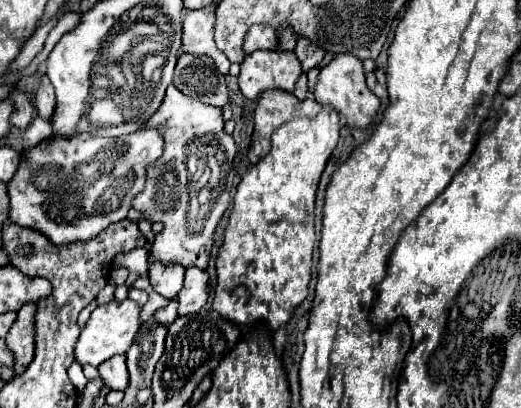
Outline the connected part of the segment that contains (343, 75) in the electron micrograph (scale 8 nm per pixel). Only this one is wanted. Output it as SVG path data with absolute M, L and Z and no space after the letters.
M337 54L319 74L315 88L315 100L319 104L331 104L339 116L345 118L349 128L371 128L377 120L379 98L367 88L365 72L359 58L353 54Z

